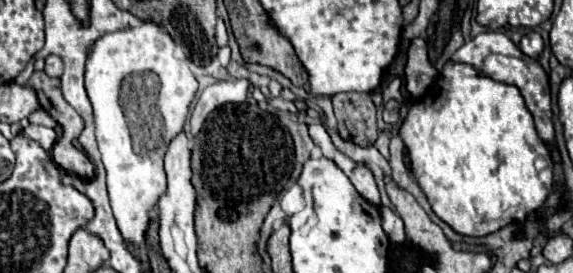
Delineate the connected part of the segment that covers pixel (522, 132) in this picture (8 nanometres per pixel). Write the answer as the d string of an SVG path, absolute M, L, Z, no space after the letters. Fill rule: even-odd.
M447 62L439 80L435 82L433 88L417 102L413 104L413 108L409 110L403 126L401 126L401 138L405 142L405 146L409 148L409 156L411 156L411 168L413 168L413 176L415 176L415 182L419 184L419 188L425 192L431 208L435 210L435 214L447 222L455 232L459 234L465 234L465 236L487 236L495 230L501 230L503 226L515 222L515 220L525 220L527 214L539 206L545 204L551 188L553 188L553 164L549 160L549 148L547 144L539 138L535 126L533 126L533 116L531 112L527 110L525 102L523 102L523 96L519 94L519 90L515 86L507 86L507 84L501 84L501 82L495 82L491 78L485 78L485 76L479 76L471 66L467 64L453 64L453 62ZM537 158L545 158L549 160L549 164L543 168L543 170L537 170L535 166L535 160Z

